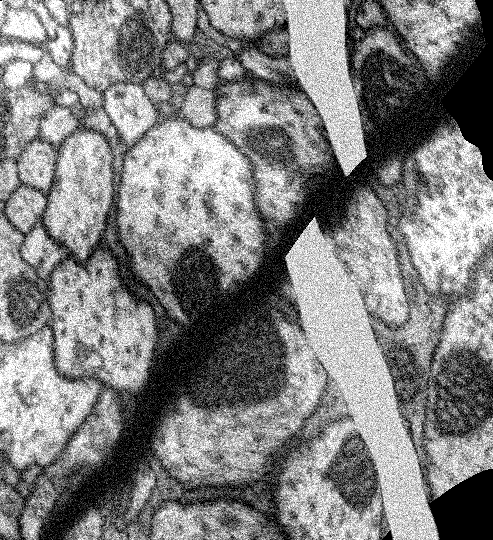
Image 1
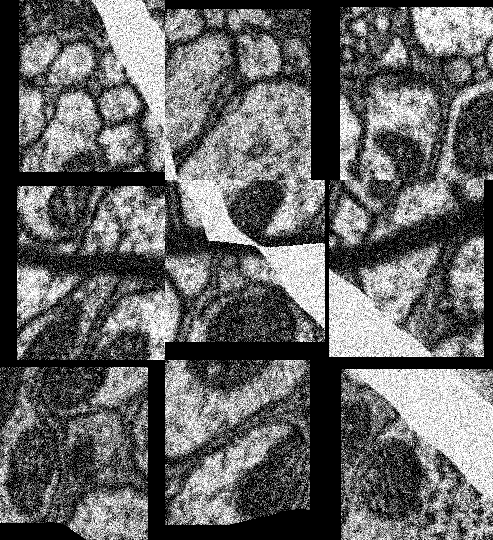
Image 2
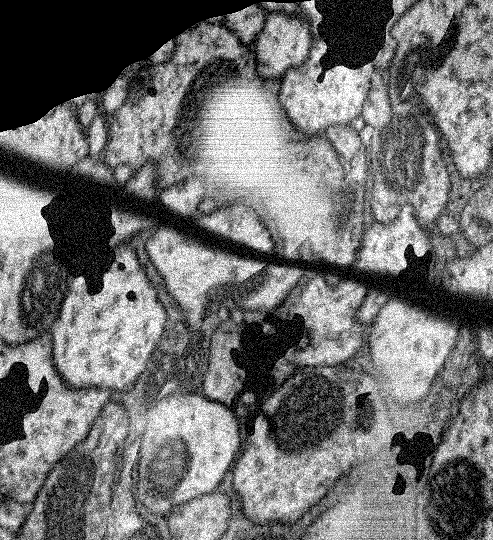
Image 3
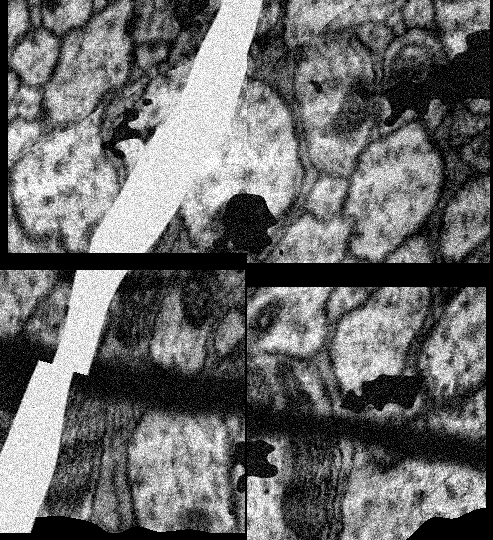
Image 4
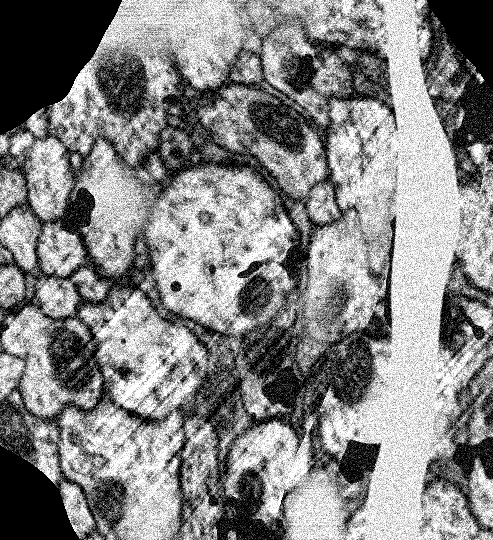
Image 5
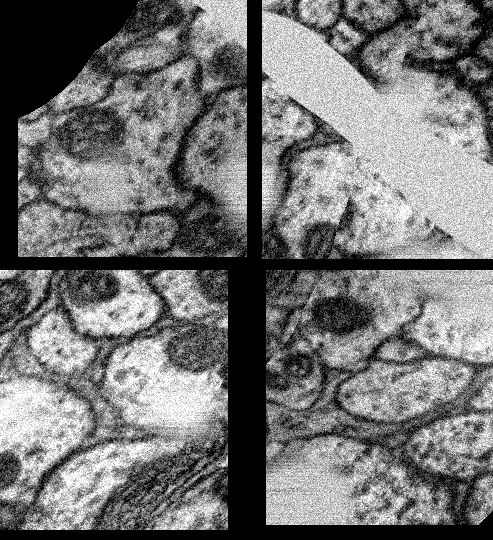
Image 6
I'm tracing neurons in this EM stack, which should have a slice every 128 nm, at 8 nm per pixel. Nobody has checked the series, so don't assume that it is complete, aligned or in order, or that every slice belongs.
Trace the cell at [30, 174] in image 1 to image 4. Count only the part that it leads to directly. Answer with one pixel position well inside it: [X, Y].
[34, 60]

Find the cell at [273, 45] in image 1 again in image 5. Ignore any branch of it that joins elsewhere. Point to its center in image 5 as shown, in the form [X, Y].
[248, 68]

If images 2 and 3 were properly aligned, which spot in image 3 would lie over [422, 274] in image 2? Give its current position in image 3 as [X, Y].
[438, 338]

